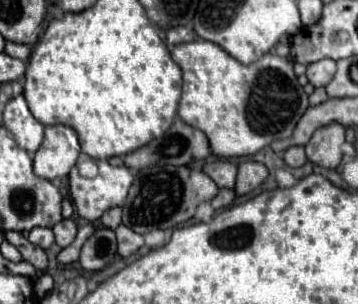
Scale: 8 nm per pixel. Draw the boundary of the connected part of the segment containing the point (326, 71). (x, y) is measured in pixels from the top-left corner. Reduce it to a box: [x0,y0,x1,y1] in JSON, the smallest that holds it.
[307,59,337,87]

